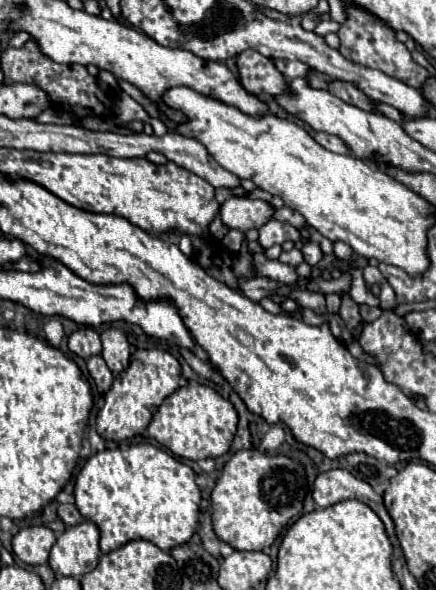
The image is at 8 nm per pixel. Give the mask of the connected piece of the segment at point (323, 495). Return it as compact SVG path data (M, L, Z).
M331 469L331 471L317 475L317 479L313 483L313 501L317 507L329 507L329 505L335 505L335 503L345 501L345 499L357 499L357 501L369 505L385 523L387 533L389 533L395 549L399 551L393 521L383 505L383 497L377 495L369 483L355 479L345 469Z

